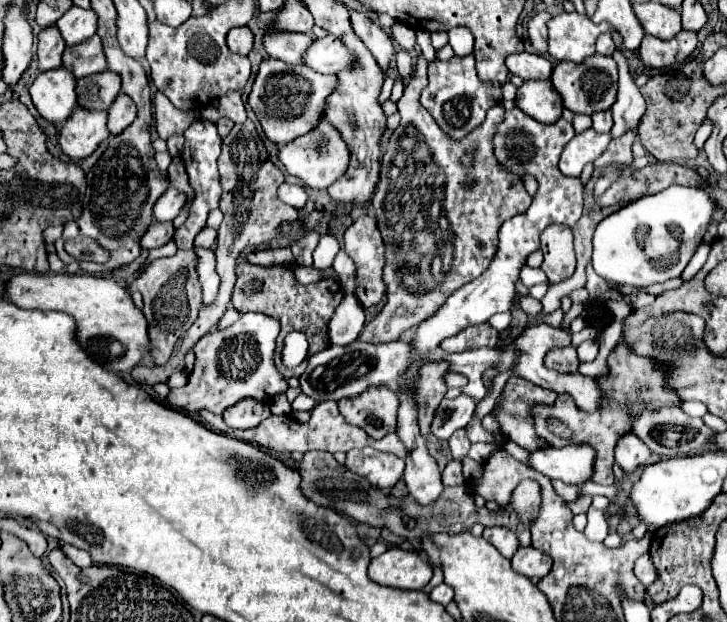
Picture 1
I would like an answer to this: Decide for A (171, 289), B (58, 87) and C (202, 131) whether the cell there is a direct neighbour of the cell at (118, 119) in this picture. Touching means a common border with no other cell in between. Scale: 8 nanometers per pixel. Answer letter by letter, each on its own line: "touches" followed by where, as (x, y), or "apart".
A: apart
B: apart
C: apart

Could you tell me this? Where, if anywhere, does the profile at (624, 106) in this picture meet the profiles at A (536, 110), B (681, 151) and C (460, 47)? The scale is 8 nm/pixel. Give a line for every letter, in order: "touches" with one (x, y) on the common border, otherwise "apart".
A: apart
B: touches (645, 108)
C: apart

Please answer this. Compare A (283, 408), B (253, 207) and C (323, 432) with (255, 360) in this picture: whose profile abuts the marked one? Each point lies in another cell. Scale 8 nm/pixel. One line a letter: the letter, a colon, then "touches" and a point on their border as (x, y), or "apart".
A: touches (275, 395)
B: touches (203, 336)
C: touches (209, 411)

